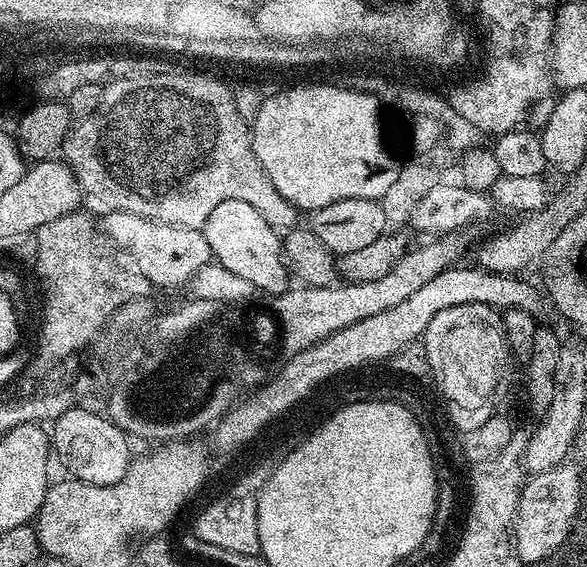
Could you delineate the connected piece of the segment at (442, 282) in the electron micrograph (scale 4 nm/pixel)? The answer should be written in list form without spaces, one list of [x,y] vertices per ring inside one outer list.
[[[453,264],[447,270],[438,272],[434,280],[422,284],[414,296],[409,296],[407,300],[402,300],[402,304],[393,306],[380,314],[374,314],[368,319],[362,319],[350,327],[338,331],[338,336],[332,340],[324,342],[322,346],[316,346],[304,354],[298,354],[286,368],[284,372],[274,380],[270,390],[280,390],[288,402],[280,406],[280,416],[290,412],[290,404],[304,396],[316,382],[322,378],[344,370],[352,368],[355,372],[362,366],[387,361],[391,359],[403,346],[415,343],[423,339],[424,330],[446,308],[454,308],[458,304],[486,304],[497,311],[505,310],[525,310],[531,314],[539,315],[540,294],[528,282],[523,282],[523,277],[515,274],[495,274],[489,270],[482,270],[475,265],[462,266],[463,264]]]

